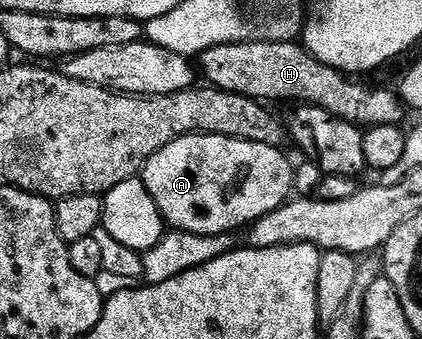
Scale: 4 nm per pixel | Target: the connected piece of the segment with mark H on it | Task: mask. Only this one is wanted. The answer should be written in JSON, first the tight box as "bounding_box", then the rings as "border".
{"bounding_box":[197,39,405,129],"border":[[[253,39],[213,46],[199,53],[197,68],[210,87],[260,102],[295,100],[291,102],[316,104],[319,108],[329,110],[329,114],[364,129],[404,123],[405,105],[392,89],[390,92],[387,88],[371,89],[367,84],[358,84],[355,81],[358,79],[348,78],[328,64],[322,64],[309,49],[295,40]]]}

